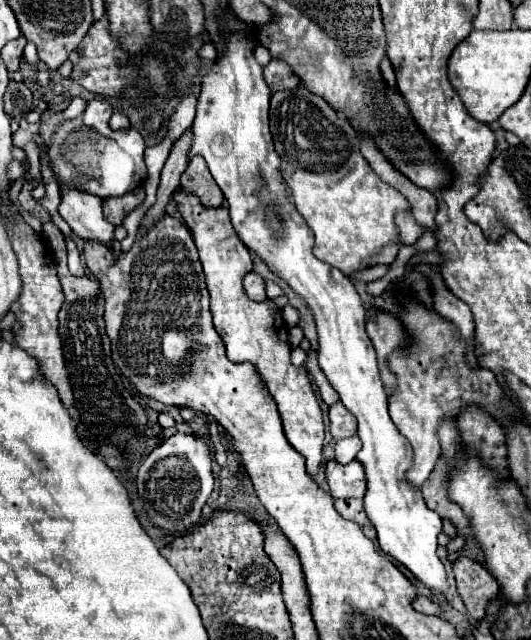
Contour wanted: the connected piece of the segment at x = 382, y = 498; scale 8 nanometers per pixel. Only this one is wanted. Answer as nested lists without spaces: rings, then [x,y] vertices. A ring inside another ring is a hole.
[[[237,34],[229,38],[229,46],[225,46],[225,54],[221,54],[215,64],[205,72],[201,80],[201,92],[199,92],[199,102],[197,102],[197,116],[193,122],[193,146],[189,150],[189,158],[195,154],[203,156],[211,176],[215,178],[217,186],[225,194],[225,200],[229,204],[229,214],[231,214],[231,224],[245,248],[255,252],[265,266],[279,276],[311,310],[313,320],[317,324],[317,354],[319,354],[319,366],[323,374],[327,376],[329,384],[335,388],[339,394],[341,402],[349,412],[357,418],[359,430],[357,436],[363,442],[363,448],[357,454],[357,460],[365,468],[365,478],[367,478],[367,494],[365,494],[365,512],[369,520],[373,522],[377,530],[377,540],[381,550],[401,562],[405,568],[409,568],[427,588],[447,594],[447,574],[437,558],[437,536],[441,532],[441,518],[427,508],[421,490],[413,490],[409,482],[405,482],[405,470],[413,466],[413,452],[409,442],[405,442],[405,436],[397,430],[397,426],[391,422],[387,414],[387,392],[383,388],[381,376],[379,376],[379,366],[377,366],[377,356],[375,348],[365,332],[365,322],[367,322],[367,312],[363,308],[363,302],[353,286],[353,282],[337,268],[331,264],[319,260],[313,256],[313,232],[309,230],[309,224],[301,214],[297,212],[295,204],[291,202],[291,196],[283,184],[279,166],[281,158],[273,148],[273,138],[269,132],[269,98],[271,90],[263,80],[263,66],[255,60],[253,50],[257,48],[255,38]],[[275,210],[273,216],[281,224],[279,230],[275,232],[269,226],[267,212]]]

